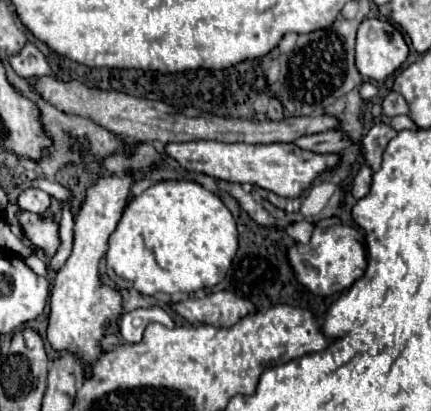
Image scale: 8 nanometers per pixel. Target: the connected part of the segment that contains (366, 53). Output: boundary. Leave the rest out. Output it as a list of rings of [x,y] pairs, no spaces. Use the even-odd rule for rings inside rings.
[[[364,19],[358,27],[355,44],[355,64],[360,75],[384,81],[408,57],[408,45],[402,33],[382,19]]]

